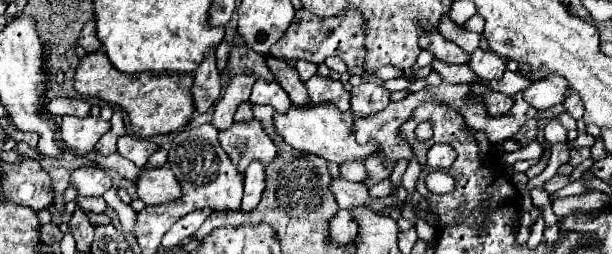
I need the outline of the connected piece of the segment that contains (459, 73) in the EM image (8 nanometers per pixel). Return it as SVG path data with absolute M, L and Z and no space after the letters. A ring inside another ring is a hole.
M437 59L431 63L442 78L442 81L449 84L471 84L482 83L482 80L469 68L469 65L448 65Z

